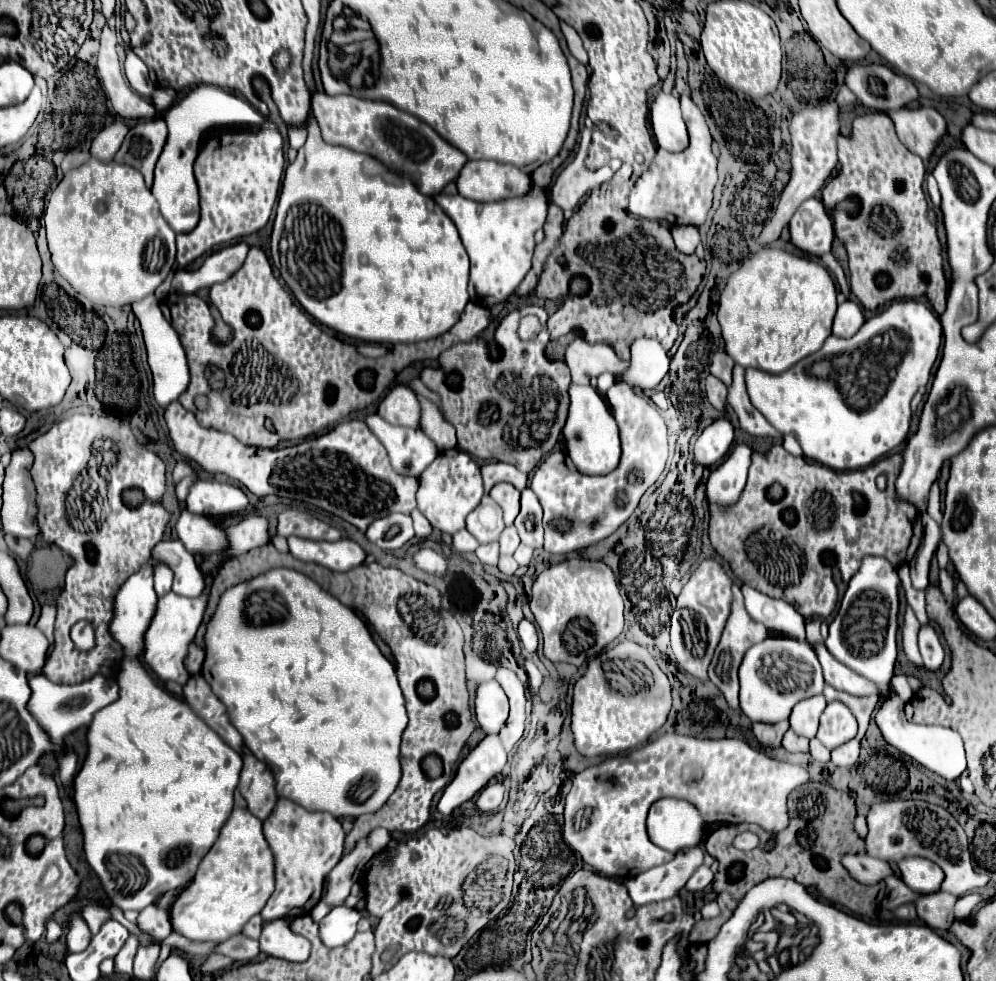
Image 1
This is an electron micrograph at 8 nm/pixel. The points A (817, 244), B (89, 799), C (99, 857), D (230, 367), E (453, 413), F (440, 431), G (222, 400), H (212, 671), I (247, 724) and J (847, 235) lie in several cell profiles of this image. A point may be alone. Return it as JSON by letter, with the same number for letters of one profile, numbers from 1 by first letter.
{"A":1,"B":2,"C":2,"D":3,"E":4,"F":5,"G":3,"H":6,"I":6,"J":7}

